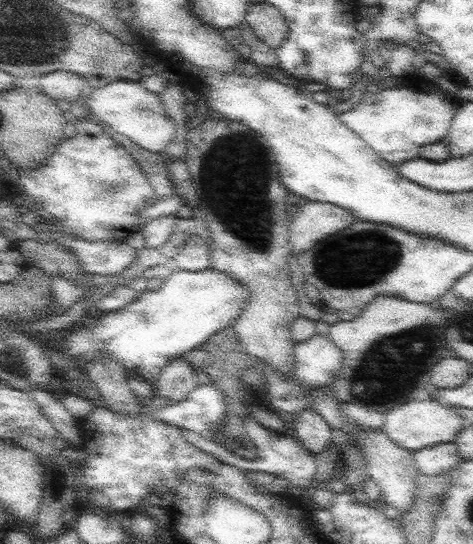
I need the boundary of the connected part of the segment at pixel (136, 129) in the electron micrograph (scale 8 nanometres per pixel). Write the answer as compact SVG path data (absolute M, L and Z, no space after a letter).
M116 81L88 91L86 107L104 123L104 127L110 127L114 131L116 139L122 135L132 143L144 147L144 151L162 153L176 133L174 119L170 119L170 113L166 111L160 95L146 91L142 81Z

